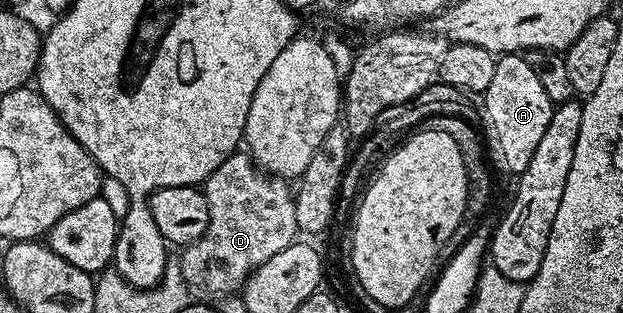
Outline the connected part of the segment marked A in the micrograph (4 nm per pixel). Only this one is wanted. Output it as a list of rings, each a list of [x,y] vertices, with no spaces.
[[[520,53],[502,54],[497,58],[483,101],[485,118],[493,129],[501,162],[513,176],[520,176],[527,164],[531,164],[531,156],[535,156],[535,148],[539,148],[539,139],[543,137],[543,132],[547,132],[547,124],[551,124],[555,104],[547,96],[539,76],[535,76],[535,68],[531,68],[529,61]]]

